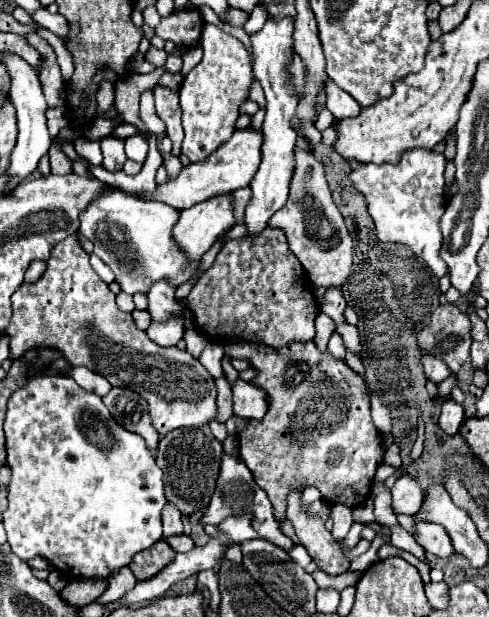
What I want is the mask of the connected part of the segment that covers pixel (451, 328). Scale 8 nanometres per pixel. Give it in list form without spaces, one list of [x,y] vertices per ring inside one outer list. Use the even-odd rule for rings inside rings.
[[[445,304],[439,306],[431,320],[419,330],[417,344],[421,354],[435,354],[447,362],[451,374],[457,374],[465,358],[469,356],[471,346],[471,324],[467,314],[463,314],[457,306]]]

